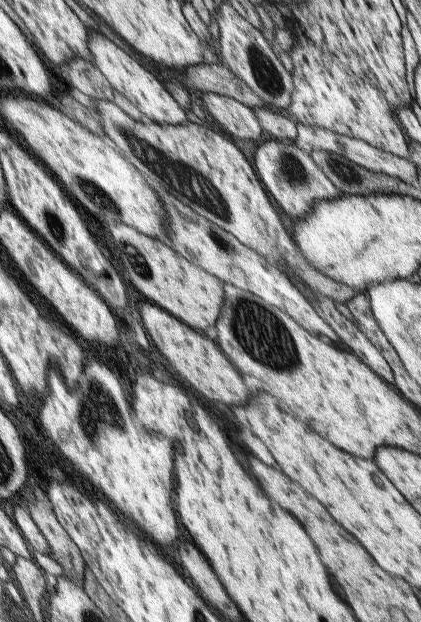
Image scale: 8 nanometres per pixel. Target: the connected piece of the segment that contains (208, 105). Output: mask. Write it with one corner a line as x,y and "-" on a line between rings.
205,92
201,100
205,104
205,110
211,114
209,120
219,124
223,132
239,140
259,140
263,128
257,120
257,112
253,112
251,108
243,106
233,98
219,94

